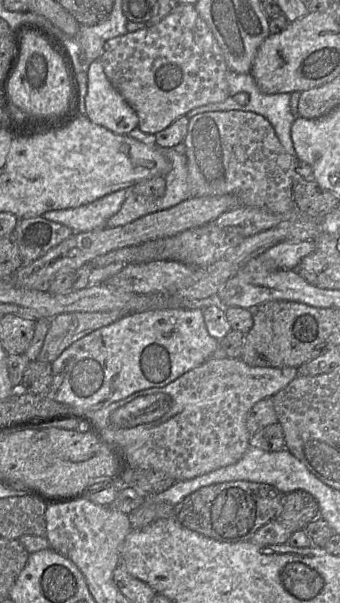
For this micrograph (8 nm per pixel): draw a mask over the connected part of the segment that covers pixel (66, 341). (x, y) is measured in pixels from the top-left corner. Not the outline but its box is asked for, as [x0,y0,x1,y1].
[37,311,127,363]

